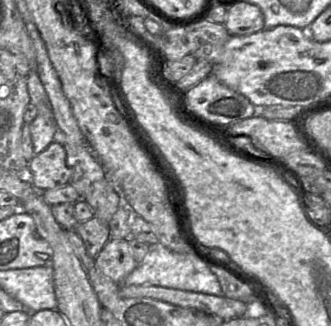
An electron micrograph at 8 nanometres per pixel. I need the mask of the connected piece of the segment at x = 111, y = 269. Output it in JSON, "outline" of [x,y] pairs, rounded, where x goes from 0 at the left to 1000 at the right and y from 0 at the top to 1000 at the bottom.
{"outline":[[[332,733],[287,791],[299,831],[350,871],[372,859],[414,819],[384,733]]]}

